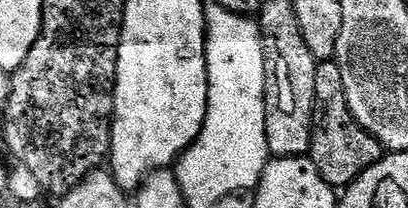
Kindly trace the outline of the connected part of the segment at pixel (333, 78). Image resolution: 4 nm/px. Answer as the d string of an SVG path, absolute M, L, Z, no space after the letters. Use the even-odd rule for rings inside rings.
M319 61L315 64L315 117L311 128L310 159L317 165L321 177L330 187L345 189L365 169L373 169L377 161L381 161L385 149L363 128L353 117L349 109L349 101L345 97L345 81L341 81L341 69L334 61Z

